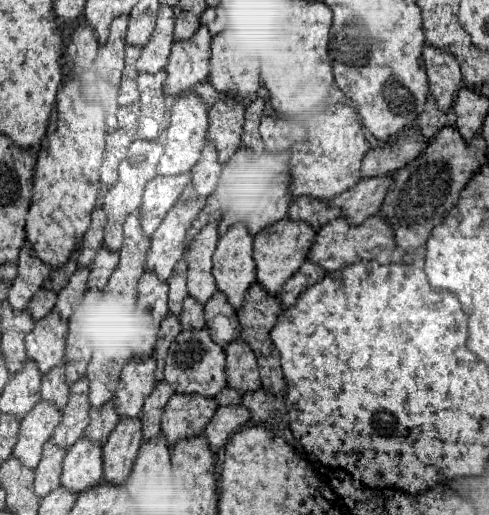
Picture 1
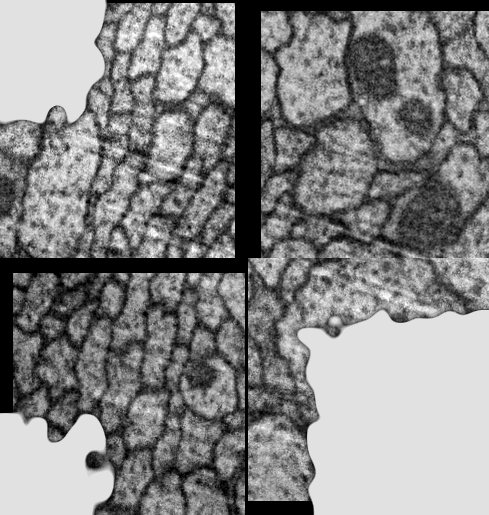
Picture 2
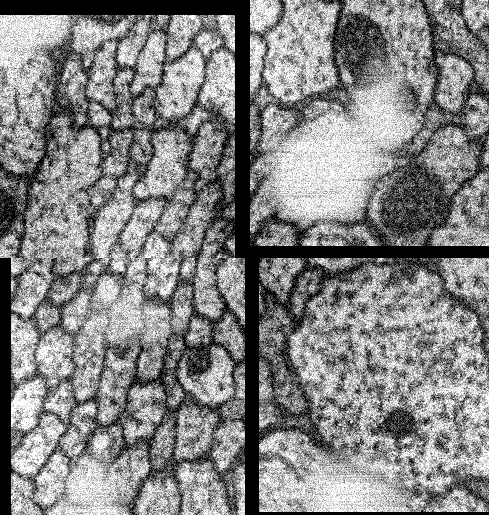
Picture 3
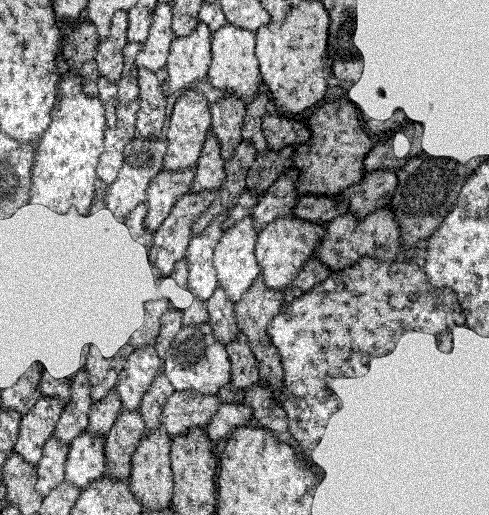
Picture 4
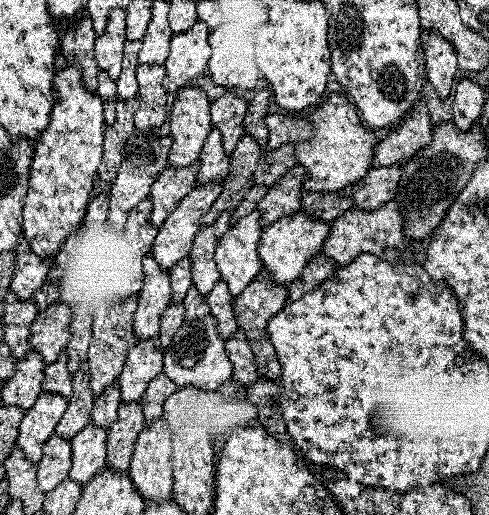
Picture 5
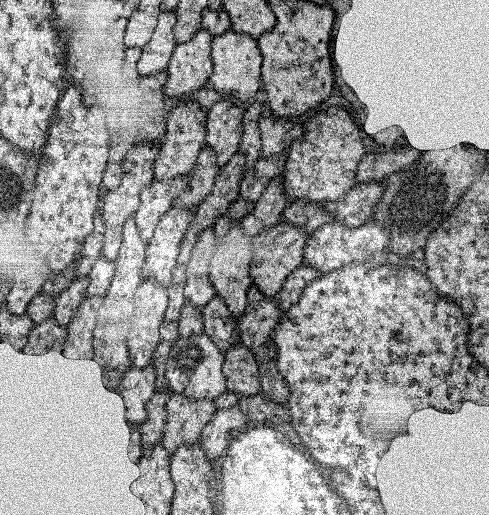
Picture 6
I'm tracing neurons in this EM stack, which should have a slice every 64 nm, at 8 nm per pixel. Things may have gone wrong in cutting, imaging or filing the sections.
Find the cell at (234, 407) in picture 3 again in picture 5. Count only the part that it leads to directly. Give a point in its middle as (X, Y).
(232, 391)

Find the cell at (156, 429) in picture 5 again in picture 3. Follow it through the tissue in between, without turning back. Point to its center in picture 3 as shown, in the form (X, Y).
(158, 510)

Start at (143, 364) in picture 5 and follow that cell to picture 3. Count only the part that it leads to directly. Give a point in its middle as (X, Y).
(147, 407)

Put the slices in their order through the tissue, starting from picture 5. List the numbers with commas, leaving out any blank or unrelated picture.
5, 4, 1, 6, 2, 3

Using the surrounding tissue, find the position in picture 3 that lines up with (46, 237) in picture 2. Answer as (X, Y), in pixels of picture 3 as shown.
(46, 250)

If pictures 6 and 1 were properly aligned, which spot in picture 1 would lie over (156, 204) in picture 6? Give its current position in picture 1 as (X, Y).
(156, 204)

